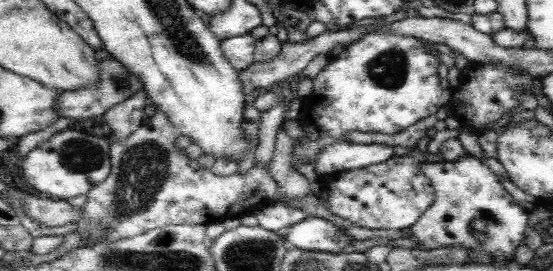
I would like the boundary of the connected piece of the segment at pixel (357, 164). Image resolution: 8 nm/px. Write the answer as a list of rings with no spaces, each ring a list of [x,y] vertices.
[[[342,141],[326,147],[315,164],[317,175],[332,175],[348,170],[386,163],[396,156],[390,144],[358,144]]]

